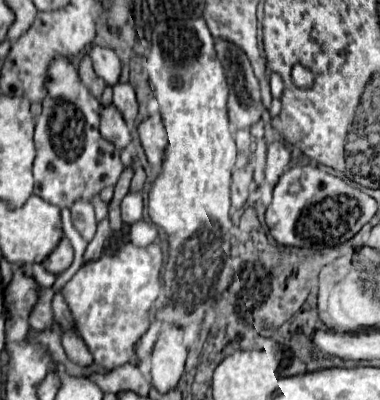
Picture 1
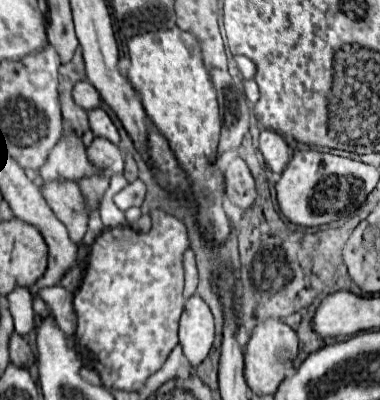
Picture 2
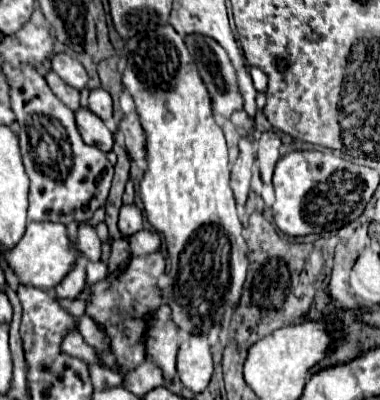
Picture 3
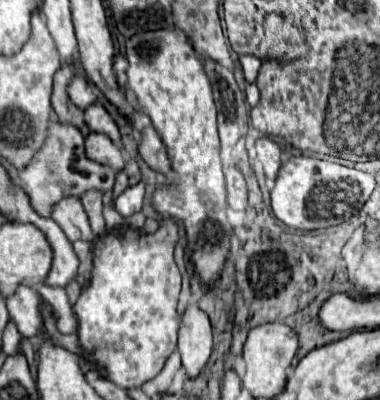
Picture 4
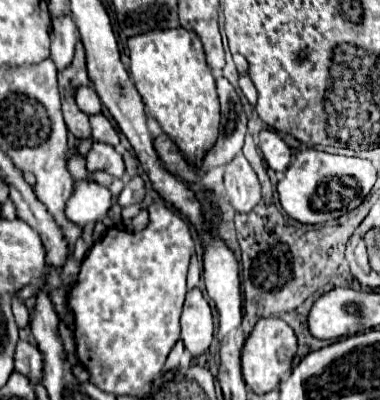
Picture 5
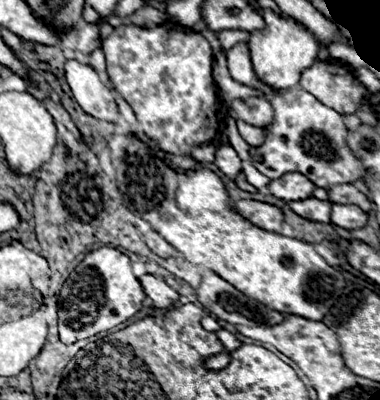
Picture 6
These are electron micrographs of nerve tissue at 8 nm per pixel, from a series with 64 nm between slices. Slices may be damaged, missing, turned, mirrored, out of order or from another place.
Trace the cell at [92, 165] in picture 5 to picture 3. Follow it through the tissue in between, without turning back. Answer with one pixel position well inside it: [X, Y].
[94, 132]

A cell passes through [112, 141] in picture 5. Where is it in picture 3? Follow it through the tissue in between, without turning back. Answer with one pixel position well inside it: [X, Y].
[101, 102]

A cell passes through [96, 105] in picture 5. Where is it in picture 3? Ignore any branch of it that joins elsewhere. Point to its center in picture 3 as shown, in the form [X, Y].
[74, 74]

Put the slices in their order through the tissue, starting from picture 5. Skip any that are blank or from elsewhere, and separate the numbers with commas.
5, 2, 4, 6, 1, 3

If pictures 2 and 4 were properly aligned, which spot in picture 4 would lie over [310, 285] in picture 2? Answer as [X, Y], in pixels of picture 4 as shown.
[310, 284]

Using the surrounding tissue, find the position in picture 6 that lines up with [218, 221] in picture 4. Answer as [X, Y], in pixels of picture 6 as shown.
[152, 208]

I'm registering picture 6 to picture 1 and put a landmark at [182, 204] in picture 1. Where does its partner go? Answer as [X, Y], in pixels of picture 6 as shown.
[196, 198]

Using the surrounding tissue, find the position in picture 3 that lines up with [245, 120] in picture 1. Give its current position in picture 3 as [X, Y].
[233, 117]

